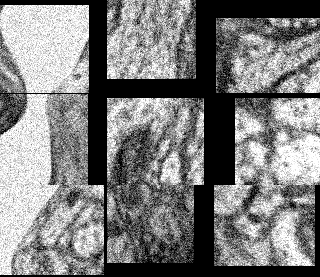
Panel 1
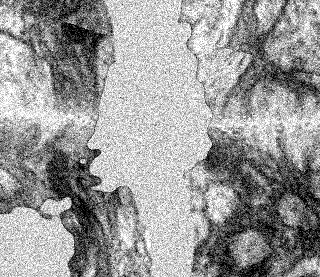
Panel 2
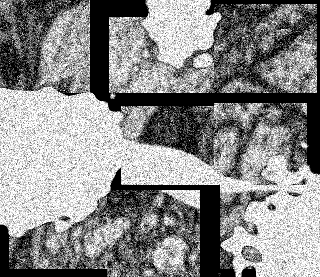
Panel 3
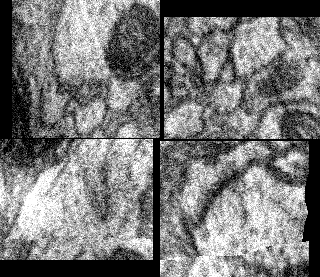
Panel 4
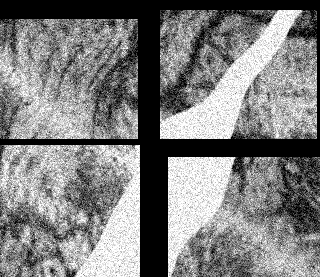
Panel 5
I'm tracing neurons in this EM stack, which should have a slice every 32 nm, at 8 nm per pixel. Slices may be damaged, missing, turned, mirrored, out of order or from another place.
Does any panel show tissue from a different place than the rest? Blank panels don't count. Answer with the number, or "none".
none

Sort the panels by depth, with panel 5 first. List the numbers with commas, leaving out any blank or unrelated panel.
5, 1, 2, 4, 3

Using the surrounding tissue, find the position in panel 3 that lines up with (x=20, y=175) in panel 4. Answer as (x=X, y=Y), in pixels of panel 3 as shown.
(x=31, y=19)

